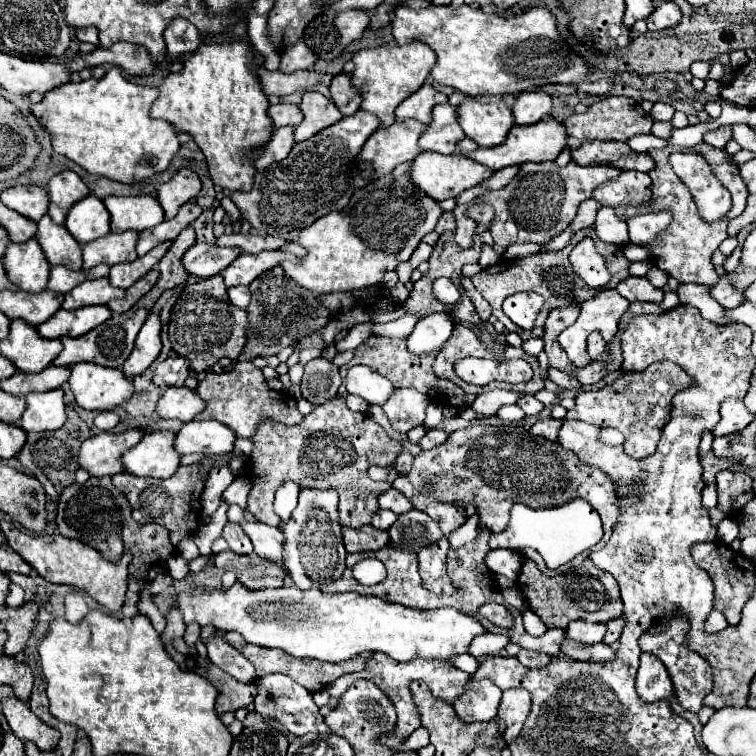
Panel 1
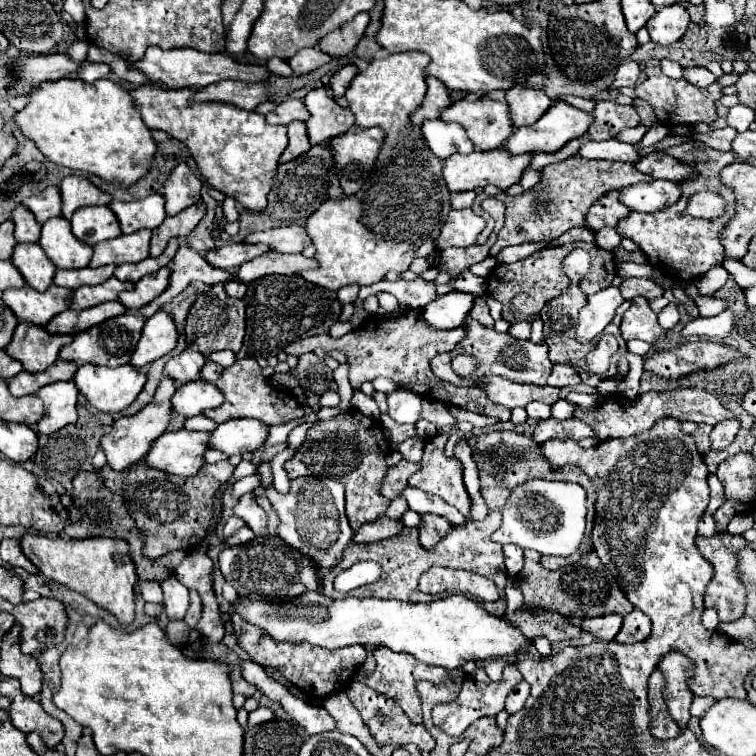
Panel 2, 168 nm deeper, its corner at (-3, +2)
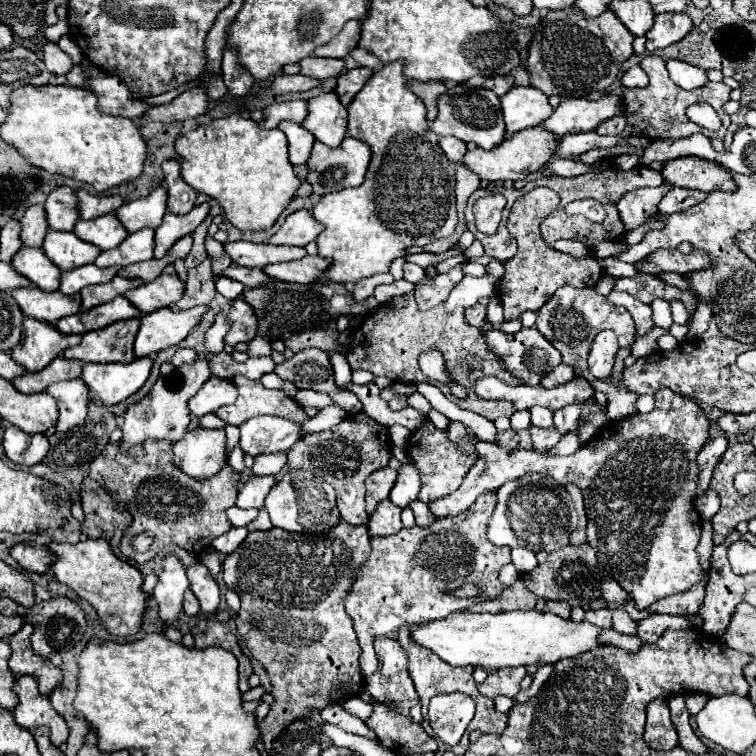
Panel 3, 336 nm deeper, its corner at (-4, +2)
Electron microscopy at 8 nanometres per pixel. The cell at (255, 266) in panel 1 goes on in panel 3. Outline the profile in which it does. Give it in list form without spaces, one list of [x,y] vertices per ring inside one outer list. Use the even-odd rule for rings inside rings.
[[[306,255],[304,259],[292,261],[292,263],[272,263],[268,267],[262,267],[262,271],[280,281],[290,281],[290,283],[312,283],[316,281],[324,269],[330,265],[330,259],[318,257],[318,255]]]

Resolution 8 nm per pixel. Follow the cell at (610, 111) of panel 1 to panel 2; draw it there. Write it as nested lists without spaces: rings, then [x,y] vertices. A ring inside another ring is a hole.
[[[599,101],[593,117],[595,121],[587,131],[591,141],[613,139],[621,129],[639,125],[639,113],[633,105],[617,105],[613,101]]]

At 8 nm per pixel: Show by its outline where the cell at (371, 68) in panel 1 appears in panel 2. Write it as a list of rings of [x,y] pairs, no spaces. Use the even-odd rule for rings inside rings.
[[[405,51],[397,55],[389,55],[385,59],[373,59],[365,71],[361,71],[345,97],[349,109],[355,115],[355,125],[359,129],[381,127],[385,133],[383,147],[371,169],[365,185],[345,199],[325,201],[307,221],[307,233],[317,247],[315,259],[319,261],[319,269],[305,270],[301,275],[325,289],[337,291],[345,285],[373,285],[385,279],[387,271],[407,271],[413,261],[413,251],[427,239],[437,239],[441,227],[447,223],[447,213],[451,211],[451,193],[443,181],[441,169],[443,161],[431,153],[427,147],[423,133],[419,127],[411,123],[411,113],[421,105],[425,97],[425,67],[429,57],[419,51]]]

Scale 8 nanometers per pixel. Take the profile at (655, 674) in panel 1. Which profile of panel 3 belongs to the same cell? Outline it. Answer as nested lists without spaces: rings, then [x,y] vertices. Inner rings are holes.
[[[656,699],[646,707],[646,733],[644,733],[644,741],[652,747],[652,749],[672,749],[678,745],[678,735],[676,729],[670,721],[670,711],[668,711],[668,703],[664,699]]]

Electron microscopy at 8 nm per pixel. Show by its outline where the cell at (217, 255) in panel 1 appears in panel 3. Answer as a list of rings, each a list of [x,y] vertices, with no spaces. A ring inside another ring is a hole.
[[[236,241],[236,243],[226,243],[224,245],[226,255],[232,259],[236,265],[270,265],[270,263],[280,263],[280,261],[296,261],[306,255],[304,247],[284,247],[284,245],[258,245],[258,243],[246,243],[246,241]]]

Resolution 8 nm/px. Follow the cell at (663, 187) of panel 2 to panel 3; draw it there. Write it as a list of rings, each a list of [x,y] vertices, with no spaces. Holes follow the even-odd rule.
[[[672,187],[670,193],[664,195],[664,199],[658,205],[660,213],[678,213],[684,209],[690,209],[692,205],[700,203],[706,199],[704,191],[694,191],[694,189],[682,189],[682,187]]]

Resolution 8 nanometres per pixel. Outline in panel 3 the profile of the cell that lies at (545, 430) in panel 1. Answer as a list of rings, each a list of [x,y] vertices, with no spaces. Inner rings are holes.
[[[530,427],[530,435],[532,435],[532,447],[536,451],[550,451],[562,437],[562,433],[552,427],[552,429],[540,429],[540,427]]]

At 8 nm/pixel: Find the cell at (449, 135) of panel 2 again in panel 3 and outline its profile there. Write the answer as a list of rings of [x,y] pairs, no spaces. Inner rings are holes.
[[[440,137],[438,145],[446,153],[446,157],[450,161],[454,161],[454,163],[460,163],[460,159],[466,153],[466,143],[460,141],[460,139],[456,139],[456,137]]]

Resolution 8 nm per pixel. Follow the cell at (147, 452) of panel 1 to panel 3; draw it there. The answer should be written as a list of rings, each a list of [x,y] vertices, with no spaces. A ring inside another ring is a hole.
[[[192,429],[180,441],[174,441],[174,465],[194,479],[208,479],[226,465],[224,429]]]

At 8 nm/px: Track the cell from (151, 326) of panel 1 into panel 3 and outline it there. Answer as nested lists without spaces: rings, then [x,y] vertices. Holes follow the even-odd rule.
[[[192,307],[186,311],[172,311],[172,309],[158,309],[148,313],[140,319],[140,331],[134,341],[134,355],[136,357],[154,357],[158,351],[178,345],[192,327],[200,321],[206,313],[206,307]]]

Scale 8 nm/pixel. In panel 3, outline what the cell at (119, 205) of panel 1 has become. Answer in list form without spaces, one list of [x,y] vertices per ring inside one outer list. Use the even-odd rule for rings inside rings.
[[[158,187],[148,197],[128,201],[120,209],[116,209],[116,217],[130,231],[140,231],[144,227],[156,229],[162,223],[166,213],[166,189]]]

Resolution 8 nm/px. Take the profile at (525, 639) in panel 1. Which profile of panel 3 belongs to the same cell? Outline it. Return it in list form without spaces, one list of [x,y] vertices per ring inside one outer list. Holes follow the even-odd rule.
[[[484,493],[476,499],[476,503],[458,517],[442,517],[438,519],[434,525],[422,529],[422,527],[410,527],[410,529],[400,529],[400,533],[392,535],[392,537],[372,537],[370,539],[370,555],[368,559],[354,569],[354,583],[352,589],[346,593],[346,613],[352,617],[354,621],[354,629],[356,629],[356,637],[362,649],[360,655],[360,669],[364,677],[370,677],[376,669],[378,669],[378,657],[374,653],[374,639],[396,638],[397,631],[406,625],[406,623],[418,623],[420,619],[442,619],[446,615],[450,615],[452,611],[458,609],[466,609],[476,605],[476,601],[484,601],[486,599],[496,599],[502,591],[504,585],[498,579],[498,571],[500,567],[504,567],[506,563],[510,563],[510,549],[508,547],[496,547],[488,541],[486,531],[488,531],[488,521],[494,513],[496,507],[496,495],[492,493]],[[462,583],[480,583],[480,587],[484,589],[482,595],[474,597],[474,599],[454,599],[444,595],[444,589],[456,589]]]

